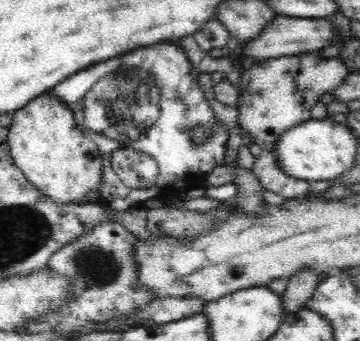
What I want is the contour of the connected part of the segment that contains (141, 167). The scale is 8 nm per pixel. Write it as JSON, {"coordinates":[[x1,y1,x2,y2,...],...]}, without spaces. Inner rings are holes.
{"coordinates":[[133,147,112,150,109,161,113,170,129,188,148,188,158,175,158,166,153,157]]}

